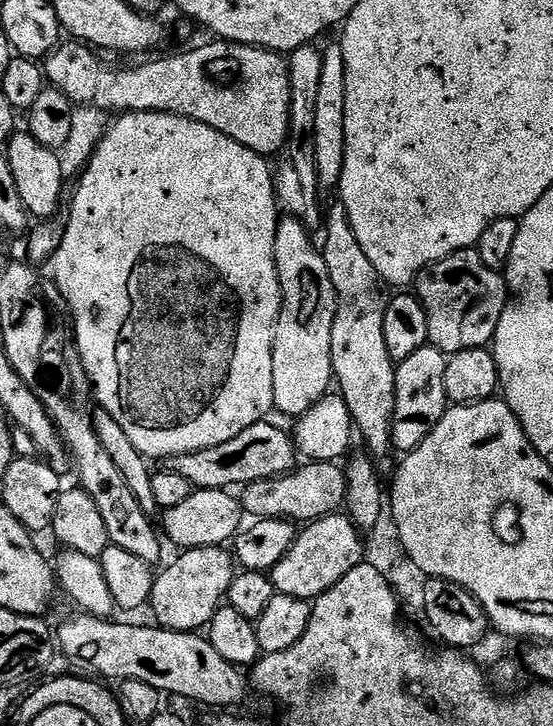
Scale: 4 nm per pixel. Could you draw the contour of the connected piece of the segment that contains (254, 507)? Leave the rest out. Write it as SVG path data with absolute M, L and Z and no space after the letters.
M331 460L304 462L285 476L262 478L242 489L242 508L256 520L311 522L339 513L348 498L348 473Z

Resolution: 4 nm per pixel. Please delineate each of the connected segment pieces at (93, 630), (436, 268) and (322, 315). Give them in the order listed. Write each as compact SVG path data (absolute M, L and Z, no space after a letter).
M73 611L73 616L68 616L61 622L60 628L55 629L58 648L63 655L72 659L77 665L85 664L89 673L109 681L123 682L137 680L154 686L162 694L168 692L172 696L181 696L184 700L193 700L196 704L205 704L208 708L216 710L232 710L235 704L240 704L250 693L250 680L244 676L237 665L226 662L218 650L214 650L212 643L203 635L194 632L175 632L169 628L151 626L143 628L140 624L115 624L115 619L89 616L87 612Z
M470 248L429 264L416 277L414 292L428 311L431 347L445 354L488 348L510 304L503 275L487 268L480 255Z
M288 214L277 223L274 238L274 258L282 298L274 342L274 408L277 413L285 412L291 418L304 416L320 399L329 395L331 388L328 387L334 384L332 343L336 322L336 291L334 282L330 282L330 270L326 270L324 253L317 245L316 248L312 245L312 236L313 233L304 225L303 219Z

